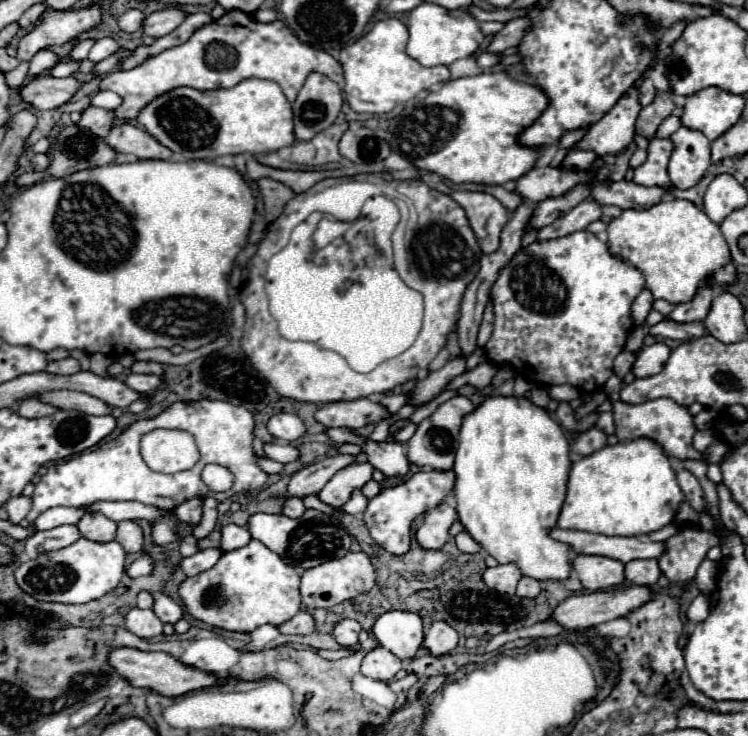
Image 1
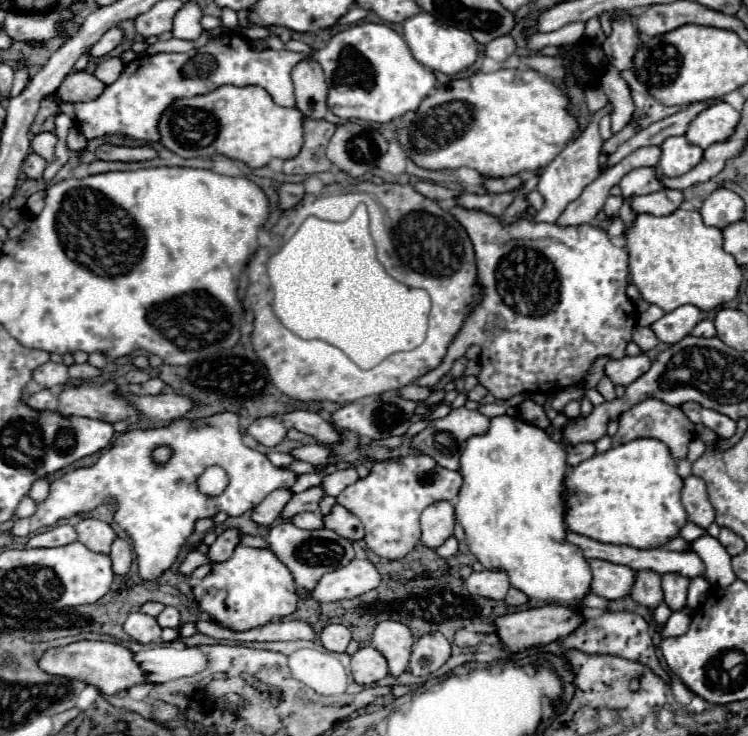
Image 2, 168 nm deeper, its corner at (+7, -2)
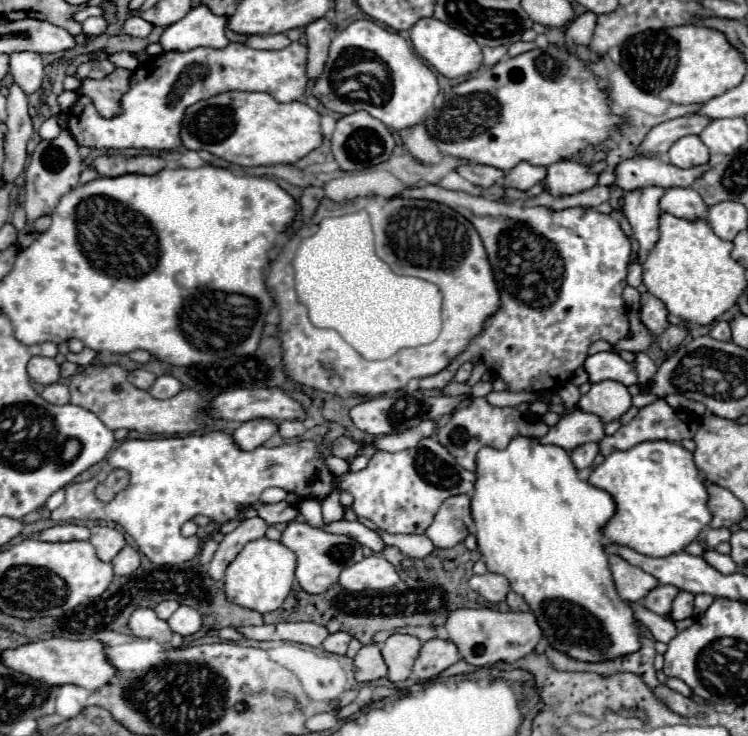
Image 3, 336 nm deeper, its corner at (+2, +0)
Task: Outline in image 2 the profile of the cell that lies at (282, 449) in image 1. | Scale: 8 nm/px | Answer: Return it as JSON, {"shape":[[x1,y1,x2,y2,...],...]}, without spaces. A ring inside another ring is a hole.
{"shape":[[309,444,309,446,299,446,295,450,289,452,295,460,303,460,309,464,325,464,331,456,329,456,329,446,323,444]]}

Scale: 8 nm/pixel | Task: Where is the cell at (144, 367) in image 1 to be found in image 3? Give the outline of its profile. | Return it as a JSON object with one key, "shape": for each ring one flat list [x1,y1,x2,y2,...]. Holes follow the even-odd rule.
{"shape":[[138,368,138,370,132,370,132,372,128,374,128,380,130,380,130,382,136,386,136,388,148,390,148,388,154,384,156,376,154,376,152,372,148,372,148,370,142,370,142,368]]}

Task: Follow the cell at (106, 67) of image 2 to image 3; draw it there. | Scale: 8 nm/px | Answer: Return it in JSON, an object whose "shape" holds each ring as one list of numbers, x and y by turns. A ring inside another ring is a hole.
{"shape":[[102,58,102,60,90,60,90,62,80,64,80,66,76,68,74,76,76,76,80,82,86,80,86,78,100,80,100,78,104,78,106,74,110,74,114,68,116,68,116,66,114,66,110,60,106,60,106,58]]}

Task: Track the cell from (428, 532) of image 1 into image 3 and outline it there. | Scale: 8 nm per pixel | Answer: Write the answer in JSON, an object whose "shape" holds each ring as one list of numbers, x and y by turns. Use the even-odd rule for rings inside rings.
{"shape":[[460,494,460,496,448,498,440,506,438,514,434,516,434,522,426,530,426,536,432,540,436,548,452,548,470,534,470,526,472,526,470,496],[458,508,462,508,460,512,462,514,462,534,460,534,460,524,458,524]]}

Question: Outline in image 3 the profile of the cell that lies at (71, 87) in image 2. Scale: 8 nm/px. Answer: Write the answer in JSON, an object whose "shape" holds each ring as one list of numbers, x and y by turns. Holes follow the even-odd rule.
{"shape":[[114,68,114,72,102,80,84,80,80,84,80,94,92,98,100,116,114,118,120,114,120,98,130,88,130,76,132,70]]}

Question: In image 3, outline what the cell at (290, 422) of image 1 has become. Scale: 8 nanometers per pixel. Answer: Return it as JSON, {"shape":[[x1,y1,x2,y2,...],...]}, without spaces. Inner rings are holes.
{"shape":[[248,420,248,422,242,422,240,428,236,428,232,432,232,440,242,450,254,450,254,448,262,446,276,432,278,432,278,428,272,422]]}

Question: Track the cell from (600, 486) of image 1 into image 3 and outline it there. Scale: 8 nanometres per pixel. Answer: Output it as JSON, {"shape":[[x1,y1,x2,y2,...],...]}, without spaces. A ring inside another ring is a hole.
{"shape":[[654,440,626,452,612,452,592,470,588,482,606,490,616,502,616,514,606,524,604,536,646,556,682,552,712,522,712,512,706,506,708,490,692,460,692,452,674,442]]}

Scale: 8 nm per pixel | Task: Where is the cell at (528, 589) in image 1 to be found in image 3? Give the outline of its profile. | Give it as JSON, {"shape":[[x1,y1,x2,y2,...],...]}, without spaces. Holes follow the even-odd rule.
{"shape":[[510,592,510,594,508,594,506,604,510,606,510,610,512,610,512,612,526,612,526,610,528,610,528,606,526,606,524,598,522,598,522,596,518,596,516,592]]}

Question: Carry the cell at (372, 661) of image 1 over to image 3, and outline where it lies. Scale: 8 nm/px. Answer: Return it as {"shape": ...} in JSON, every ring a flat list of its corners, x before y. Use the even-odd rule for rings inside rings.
{"shape":[[376,644,362,646,354,658,354,666,356,666,358,682,374,682,378,678,384,678,388,672,384,658,380,654,380,648]]}

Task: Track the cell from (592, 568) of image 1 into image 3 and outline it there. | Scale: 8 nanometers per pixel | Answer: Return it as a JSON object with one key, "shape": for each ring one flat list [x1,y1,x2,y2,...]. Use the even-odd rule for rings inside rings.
{"shape":[[610,554,610,570,616,582,618,594,628,602,638,602,644,598,650,590,658,586,658,580,650,574,646,574,642,568,628,564,618,554]]}

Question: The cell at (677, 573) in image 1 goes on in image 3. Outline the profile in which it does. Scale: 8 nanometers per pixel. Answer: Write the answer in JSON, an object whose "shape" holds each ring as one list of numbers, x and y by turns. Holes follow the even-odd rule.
{"shape":[[680,592,676,600,672,602,672,620,686,620,694,616,694,594,690,592]]}

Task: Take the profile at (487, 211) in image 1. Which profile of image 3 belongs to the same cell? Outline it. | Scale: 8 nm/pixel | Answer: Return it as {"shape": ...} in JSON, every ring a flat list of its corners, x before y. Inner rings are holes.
{"shape":[[520,162,504,176,504,184,516,190,530,190,534,184,542,184,544,178,546,178,544,166,532,166,528,162]]}

